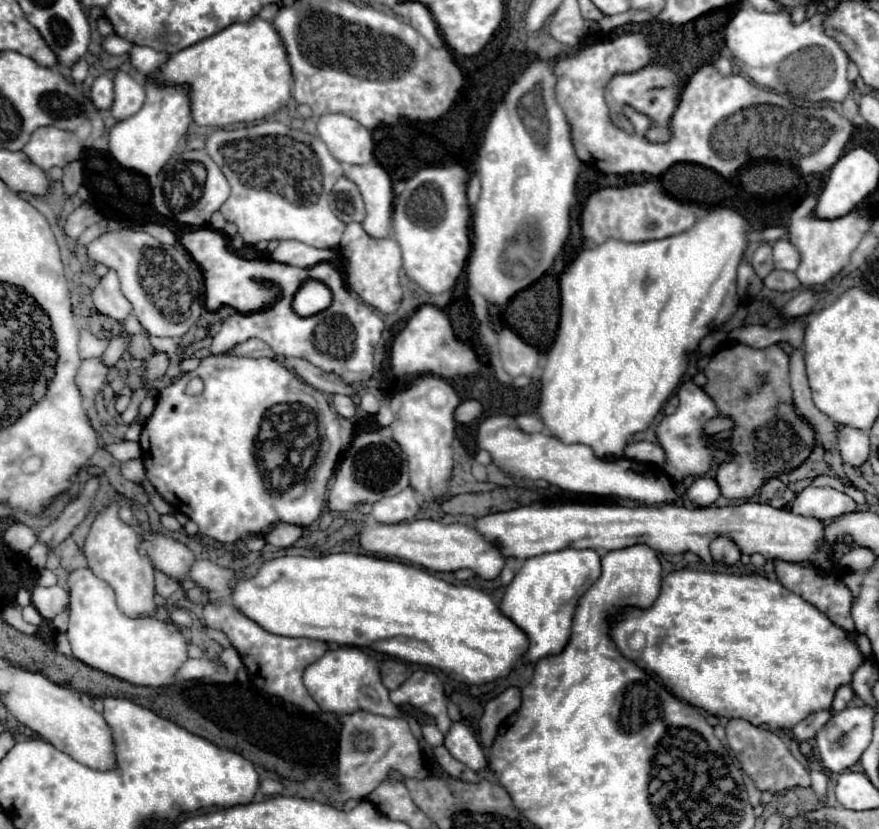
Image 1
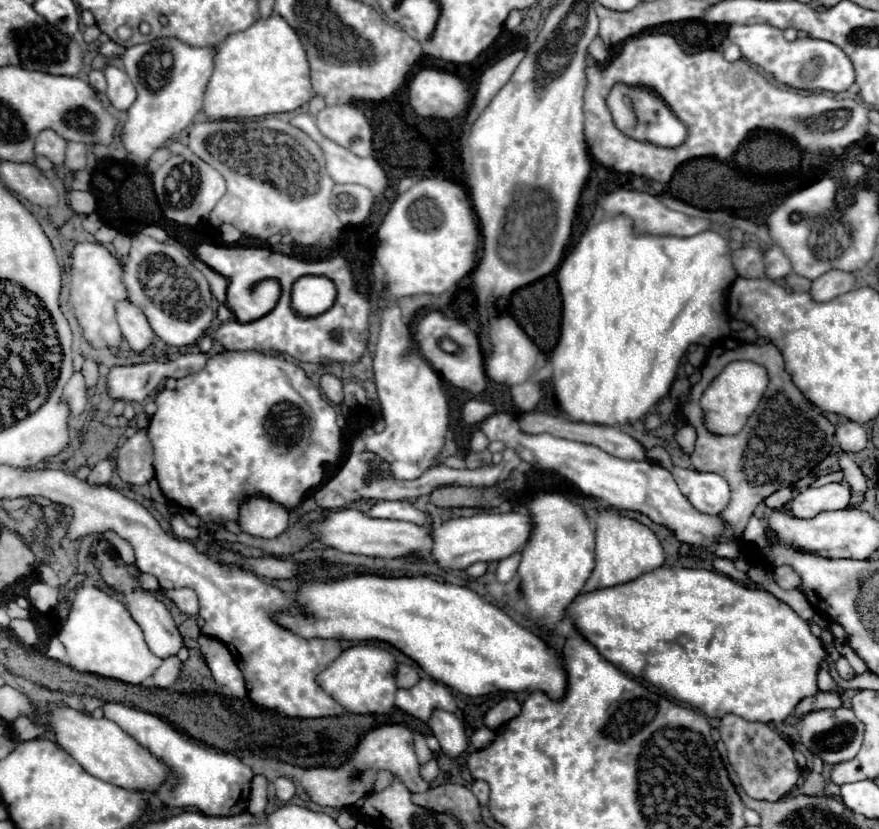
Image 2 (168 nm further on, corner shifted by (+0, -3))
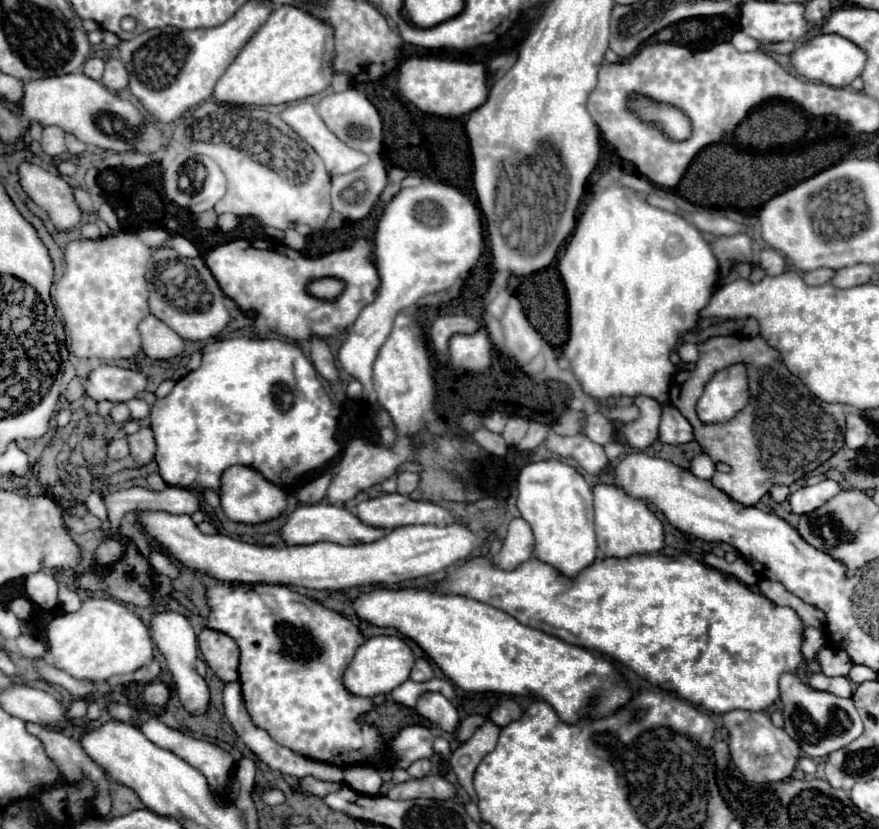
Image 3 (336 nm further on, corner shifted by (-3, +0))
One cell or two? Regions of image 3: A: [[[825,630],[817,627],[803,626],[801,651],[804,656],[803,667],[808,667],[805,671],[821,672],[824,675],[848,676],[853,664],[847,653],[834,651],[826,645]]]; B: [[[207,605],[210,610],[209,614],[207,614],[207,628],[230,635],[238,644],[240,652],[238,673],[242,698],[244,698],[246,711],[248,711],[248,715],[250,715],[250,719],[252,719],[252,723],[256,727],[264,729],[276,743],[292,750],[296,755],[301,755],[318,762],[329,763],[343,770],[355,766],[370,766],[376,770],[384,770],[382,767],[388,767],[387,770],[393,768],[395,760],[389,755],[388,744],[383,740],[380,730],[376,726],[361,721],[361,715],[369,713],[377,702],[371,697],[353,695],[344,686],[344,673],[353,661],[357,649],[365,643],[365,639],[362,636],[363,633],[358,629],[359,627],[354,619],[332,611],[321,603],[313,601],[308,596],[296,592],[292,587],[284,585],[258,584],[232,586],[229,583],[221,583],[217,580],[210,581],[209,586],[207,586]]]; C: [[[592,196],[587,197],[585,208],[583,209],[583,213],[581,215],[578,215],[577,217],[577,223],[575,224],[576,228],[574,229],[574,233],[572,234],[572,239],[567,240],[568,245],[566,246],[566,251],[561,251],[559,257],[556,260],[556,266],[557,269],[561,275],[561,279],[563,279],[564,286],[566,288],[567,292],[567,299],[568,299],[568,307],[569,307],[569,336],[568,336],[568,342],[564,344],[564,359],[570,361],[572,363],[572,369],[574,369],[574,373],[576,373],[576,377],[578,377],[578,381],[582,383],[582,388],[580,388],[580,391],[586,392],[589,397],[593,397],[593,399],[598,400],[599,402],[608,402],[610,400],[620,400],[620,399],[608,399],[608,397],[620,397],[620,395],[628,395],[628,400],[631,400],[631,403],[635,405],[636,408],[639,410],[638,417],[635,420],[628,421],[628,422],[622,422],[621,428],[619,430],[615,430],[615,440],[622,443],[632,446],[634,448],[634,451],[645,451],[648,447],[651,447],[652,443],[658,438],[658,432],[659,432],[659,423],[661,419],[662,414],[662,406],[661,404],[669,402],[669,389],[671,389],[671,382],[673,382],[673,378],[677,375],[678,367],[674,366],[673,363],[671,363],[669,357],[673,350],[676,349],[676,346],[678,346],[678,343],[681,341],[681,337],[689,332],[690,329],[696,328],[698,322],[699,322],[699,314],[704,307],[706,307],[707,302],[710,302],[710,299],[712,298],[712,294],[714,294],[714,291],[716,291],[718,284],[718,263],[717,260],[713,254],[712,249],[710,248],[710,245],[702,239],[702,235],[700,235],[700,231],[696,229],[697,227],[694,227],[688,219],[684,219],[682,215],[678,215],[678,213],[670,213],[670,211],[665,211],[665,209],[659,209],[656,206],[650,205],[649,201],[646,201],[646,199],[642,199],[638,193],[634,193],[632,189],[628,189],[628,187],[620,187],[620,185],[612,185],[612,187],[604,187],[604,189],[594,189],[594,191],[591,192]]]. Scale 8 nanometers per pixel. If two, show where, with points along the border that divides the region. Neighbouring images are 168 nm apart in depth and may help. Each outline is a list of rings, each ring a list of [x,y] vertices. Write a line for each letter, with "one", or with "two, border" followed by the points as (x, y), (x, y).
A: two, border (825, 645), (811, 659), (819, 671)
B: one
C: two, border (631, 400), (634, 396), (643, 394), (651, 396), (660, 404)

